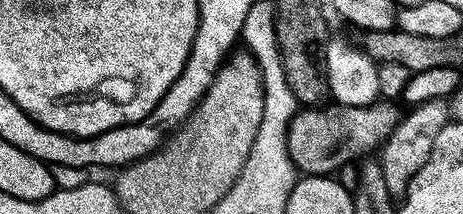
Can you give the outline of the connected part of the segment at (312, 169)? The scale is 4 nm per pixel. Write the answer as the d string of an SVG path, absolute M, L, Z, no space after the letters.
M337 102L327 103L325 106L319 107L303 107L301 110L294 113L294 117L290 119L290 128L286 132L286 149L288 150L288 154L290 155L290 161L294 163L295 169L299 173L305 174L307 176L330 176L334 174L334 171L337 168L342 168L345 164L350 164L353 162L357 156L365 157L367 154L365 152L370 152L373 150L381 149L382 145L385 144L386 139L390 137L390 128L388 127L388 123L386 124L386 116L390 116L394 112L395 105L390 102L375 102L369 104L368 106L364 106L361 108L360 106L348 106L347 104L339 104Z

